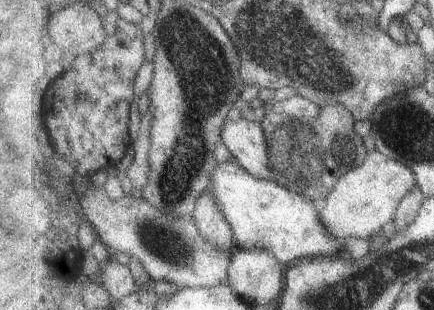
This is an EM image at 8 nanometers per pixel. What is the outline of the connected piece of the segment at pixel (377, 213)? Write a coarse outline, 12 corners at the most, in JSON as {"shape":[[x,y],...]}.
{"shape":[[375,149],[341,177],[319,214],[344,242],[393,221],[418,187]]}

